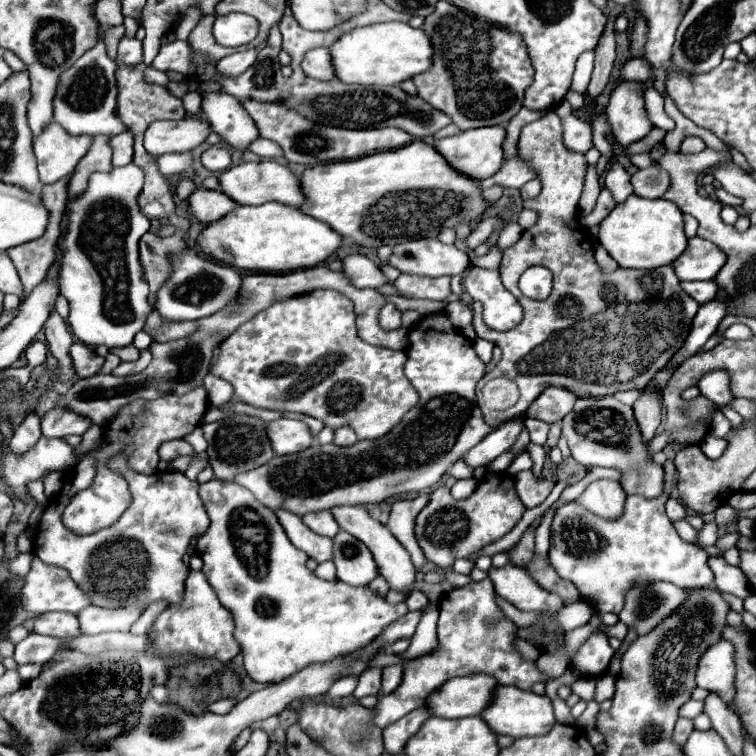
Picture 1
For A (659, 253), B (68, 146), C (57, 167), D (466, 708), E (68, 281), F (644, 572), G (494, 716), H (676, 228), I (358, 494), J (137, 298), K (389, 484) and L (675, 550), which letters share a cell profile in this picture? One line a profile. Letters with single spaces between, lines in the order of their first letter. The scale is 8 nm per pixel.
A H
B C
D
E J
F L
G
I K

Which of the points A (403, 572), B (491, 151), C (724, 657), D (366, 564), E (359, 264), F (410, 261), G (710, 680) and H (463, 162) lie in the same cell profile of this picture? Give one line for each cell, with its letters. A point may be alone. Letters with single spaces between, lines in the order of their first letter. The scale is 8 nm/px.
A
B H
C G
D
E
F

